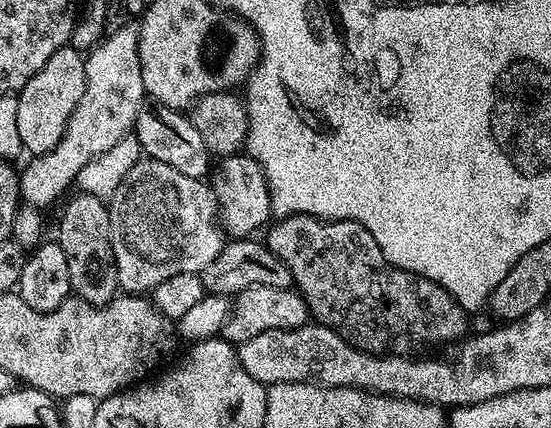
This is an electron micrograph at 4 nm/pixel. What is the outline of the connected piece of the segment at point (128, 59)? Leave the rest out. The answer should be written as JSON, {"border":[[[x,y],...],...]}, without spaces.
{"border":[[[129,23],[107,34],[85,56],[86,83],[82,99],[78,99],[78,107],[74,107],[62,139],[50,151],[35,154],[32,162],[19,170],[20,195],[27,204],[47,210],[47,205],[52,204],[64,189],[73,188],[76,176],[86,163],[100,158],[114,147],[114,143],[133,132],[138,111],[146,101],[138,59],[139,42],[139,28]]]}

